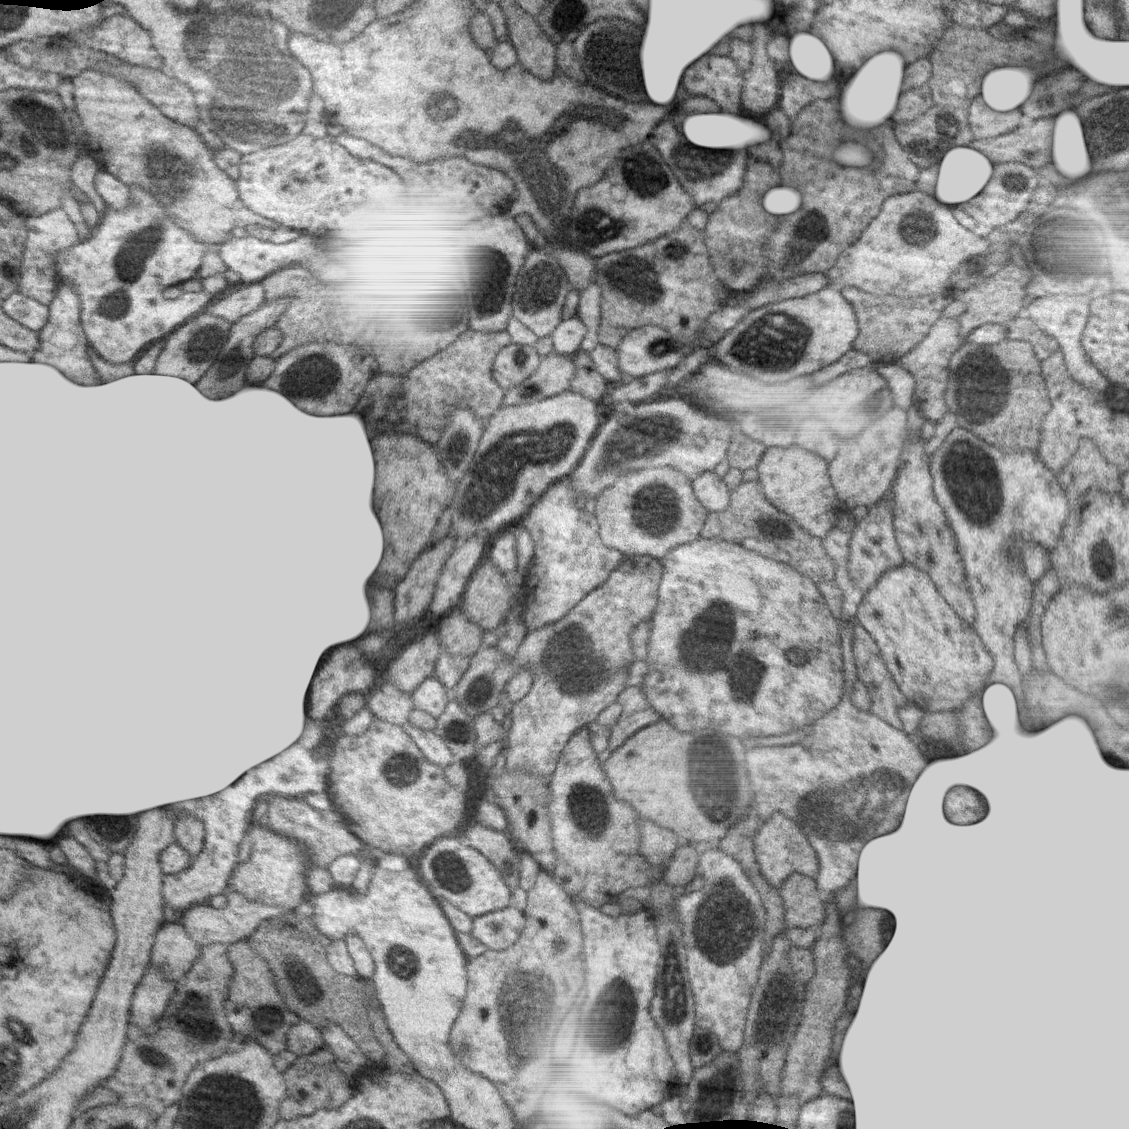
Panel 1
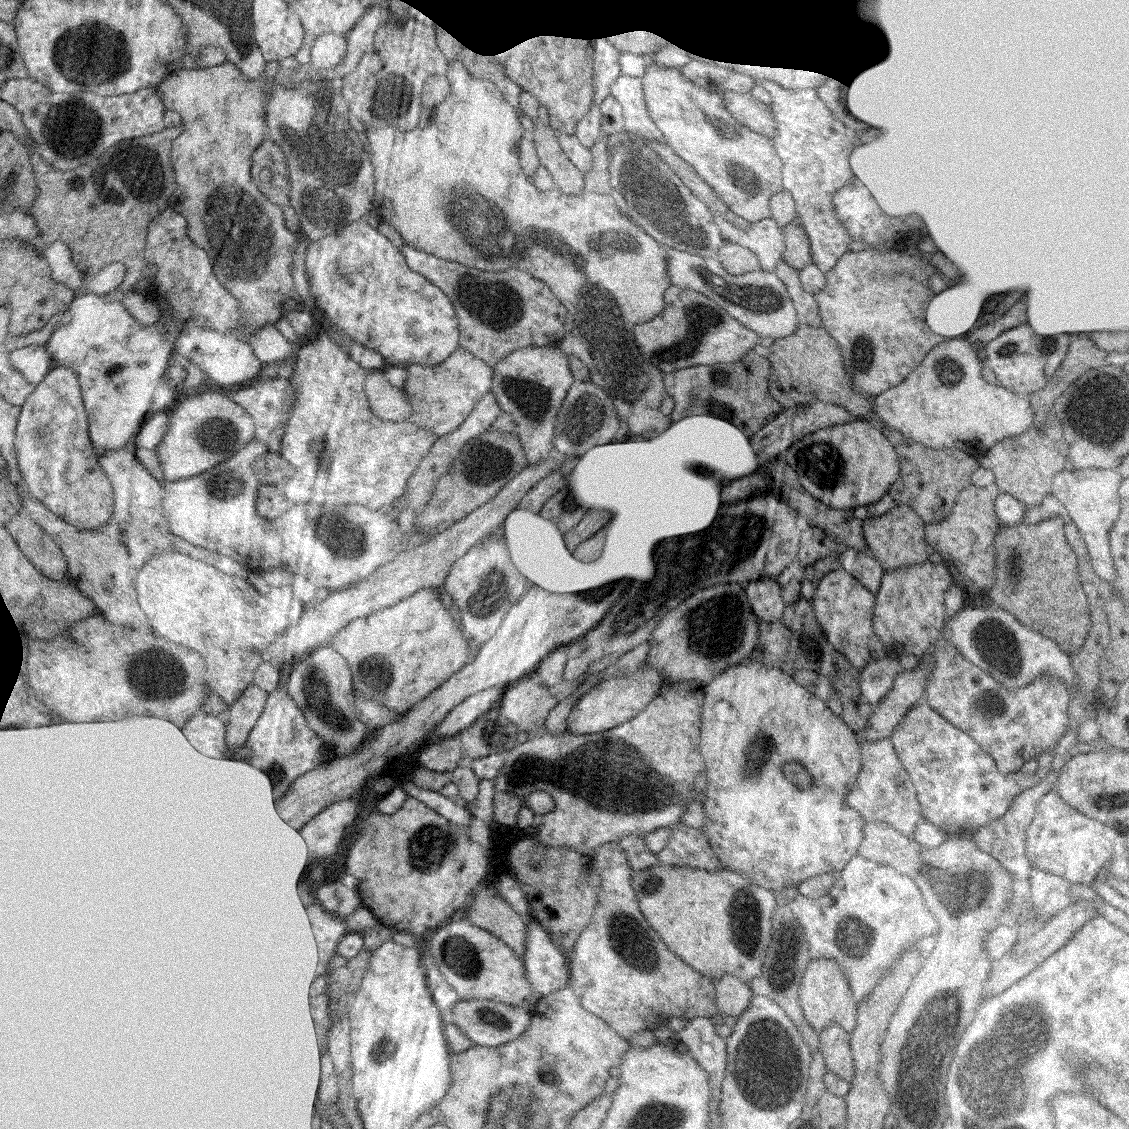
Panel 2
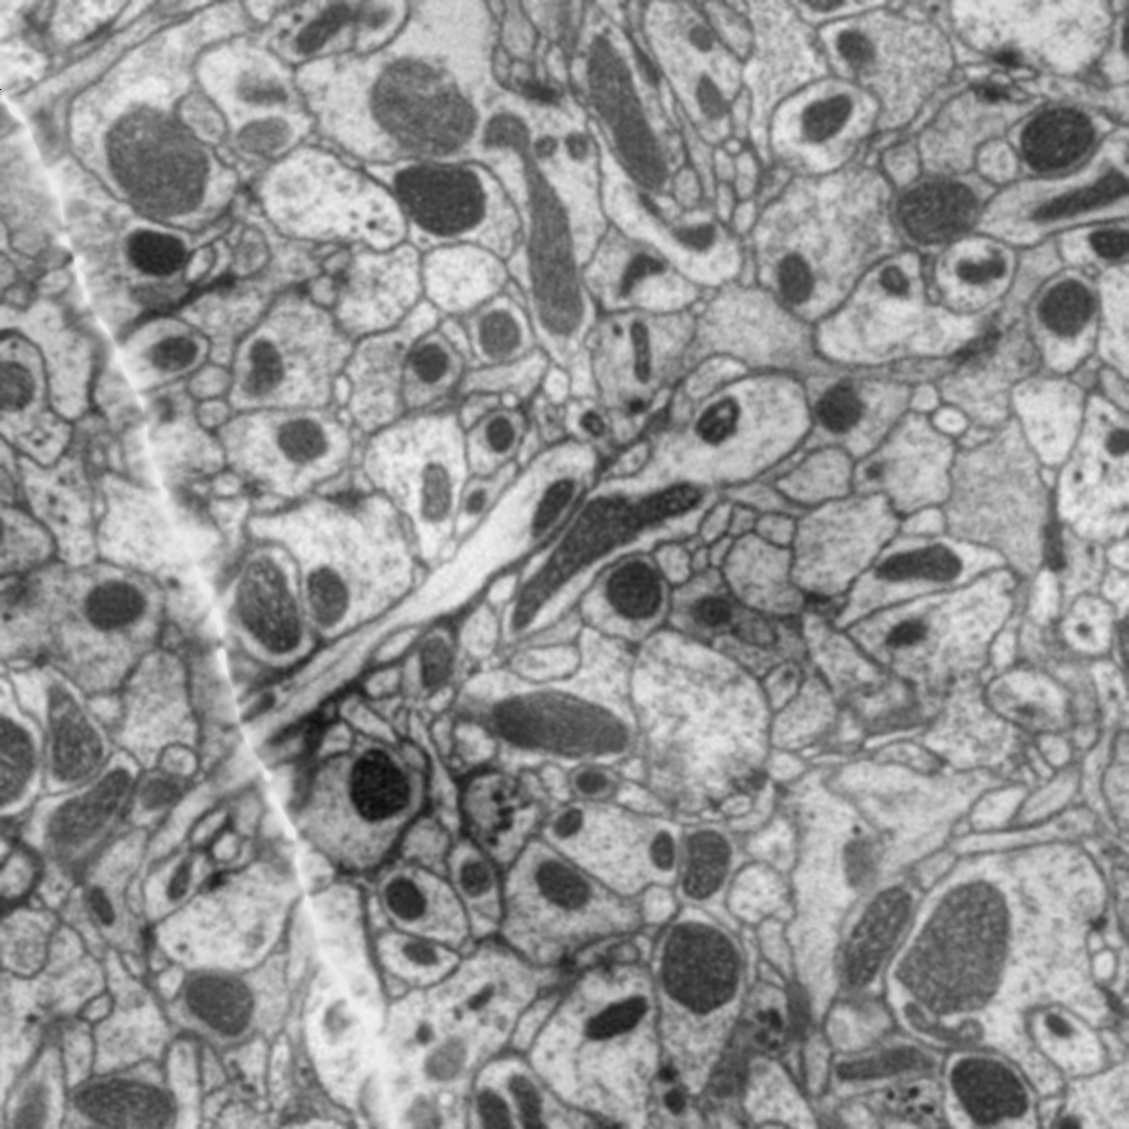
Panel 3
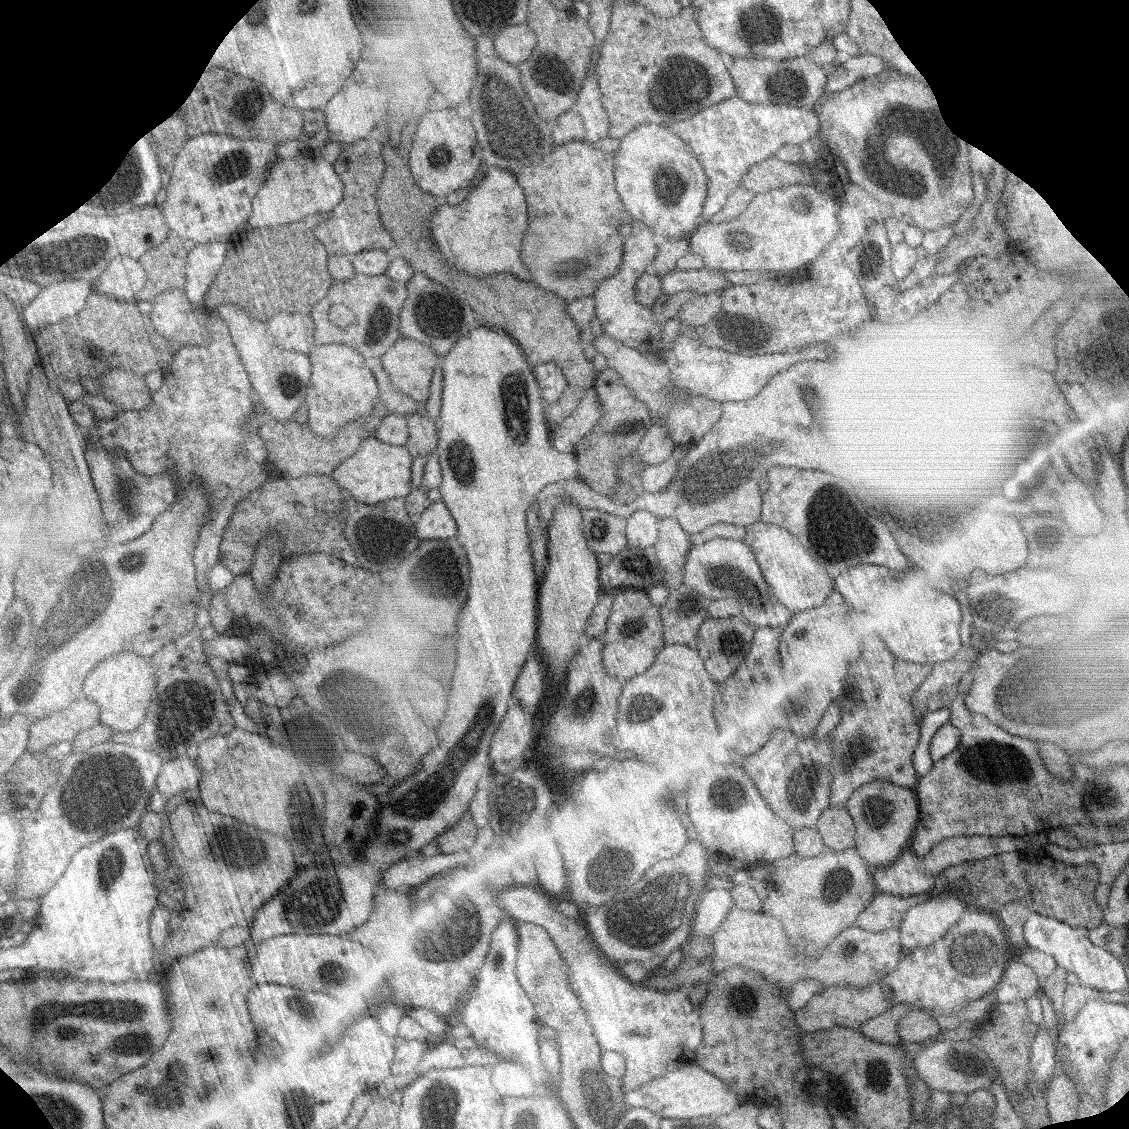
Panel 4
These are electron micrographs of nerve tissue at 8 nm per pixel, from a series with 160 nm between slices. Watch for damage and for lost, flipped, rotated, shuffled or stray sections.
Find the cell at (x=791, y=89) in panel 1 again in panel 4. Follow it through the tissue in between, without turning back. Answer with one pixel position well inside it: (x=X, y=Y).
(x=726, y=140)

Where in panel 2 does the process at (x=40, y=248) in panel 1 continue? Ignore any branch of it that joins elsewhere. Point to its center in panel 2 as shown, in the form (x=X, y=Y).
(x=111, y=276)

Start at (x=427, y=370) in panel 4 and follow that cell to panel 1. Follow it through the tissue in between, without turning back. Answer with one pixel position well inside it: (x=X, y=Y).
(x=856, y=399)

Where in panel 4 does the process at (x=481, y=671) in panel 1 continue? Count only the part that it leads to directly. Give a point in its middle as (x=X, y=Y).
(x=356, y=683)

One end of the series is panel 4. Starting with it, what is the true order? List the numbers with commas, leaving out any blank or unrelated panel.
4, 3, 2, 1

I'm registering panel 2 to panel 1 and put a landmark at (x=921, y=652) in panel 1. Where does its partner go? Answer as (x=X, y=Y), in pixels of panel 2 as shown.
(x=950, y=789)

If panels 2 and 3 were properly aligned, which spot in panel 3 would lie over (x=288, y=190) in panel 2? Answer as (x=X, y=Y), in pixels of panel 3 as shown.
(x=208, y=126)

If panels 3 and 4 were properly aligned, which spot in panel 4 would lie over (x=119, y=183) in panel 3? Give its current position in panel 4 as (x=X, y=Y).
(x=1063, y=731)

